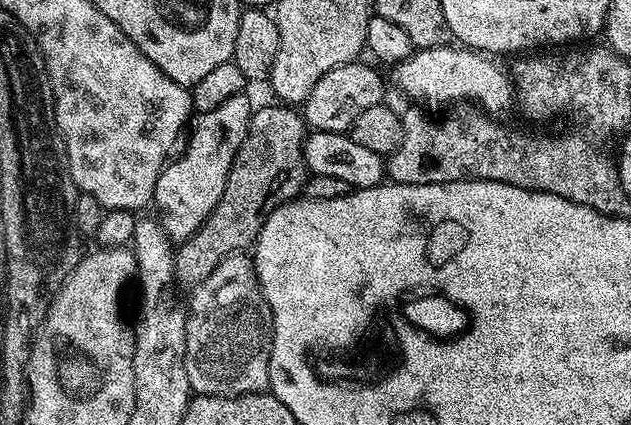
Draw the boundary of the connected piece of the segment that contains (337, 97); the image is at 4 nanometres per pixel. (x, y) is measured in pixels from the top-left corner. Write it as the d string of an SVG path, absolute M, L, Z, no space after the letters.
M362 60L345 62L343 66L324 72L324 76L316 80L304 103L304 121L311 131L323 130L345 134L352 128L352 124L356 124L356 120L365 110L383 105L382 78L373 70L375 67L370 66L365 66Z

